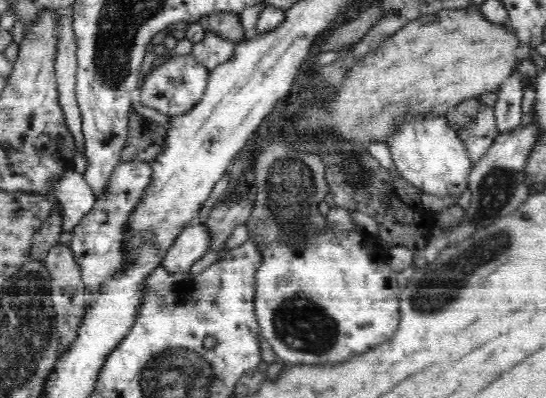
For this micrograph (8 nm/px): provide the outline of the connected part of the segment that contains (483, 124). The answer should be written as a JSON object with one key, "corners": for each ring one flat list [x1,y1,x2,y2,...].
{"corners":[[484,104,479,106,476,114,471,117,471,122,459,127,456,134,471,160,472,169,501,134,496,126,493,108]]}

